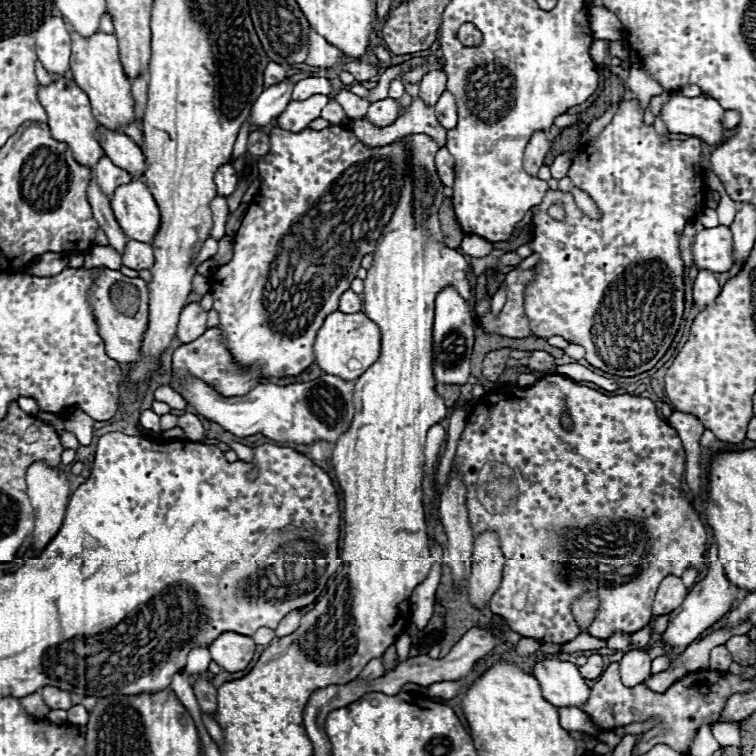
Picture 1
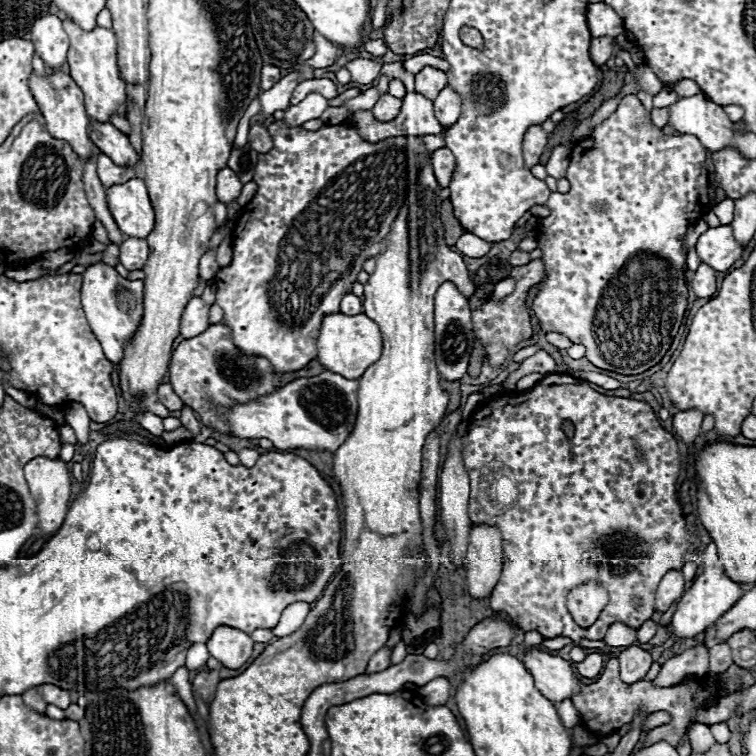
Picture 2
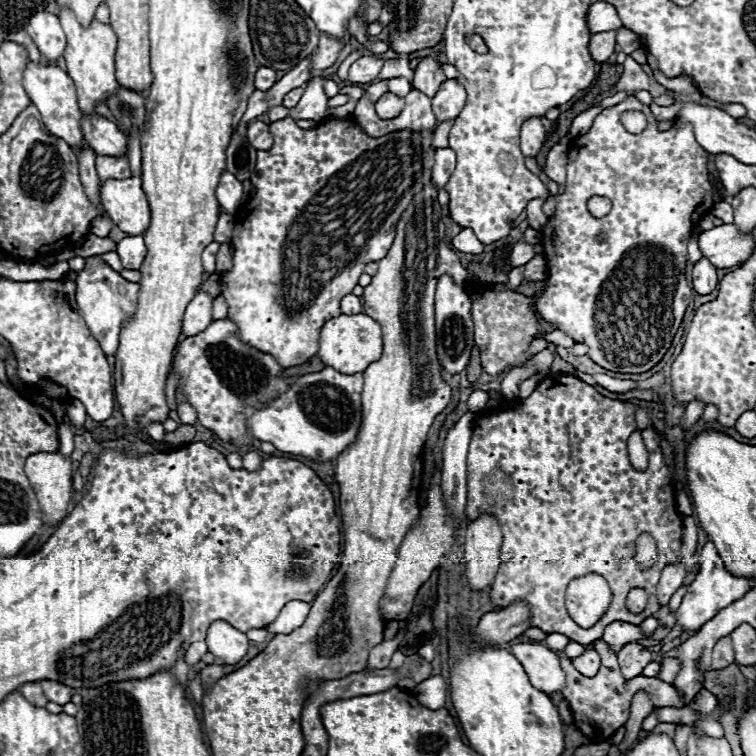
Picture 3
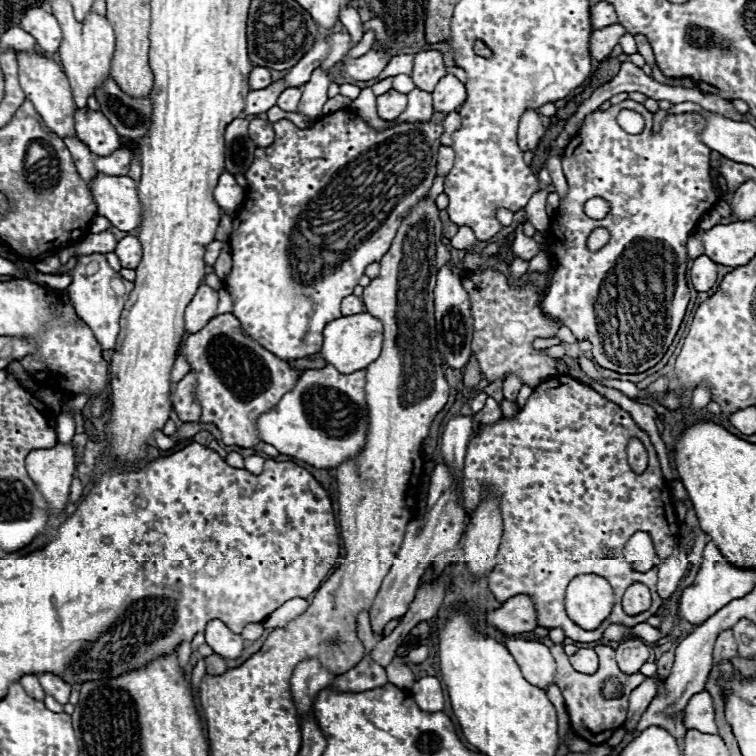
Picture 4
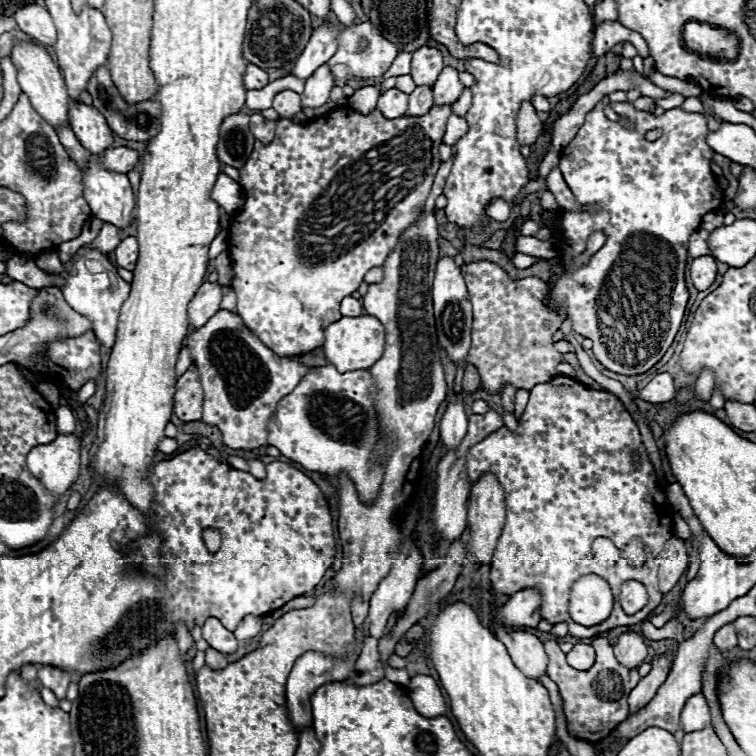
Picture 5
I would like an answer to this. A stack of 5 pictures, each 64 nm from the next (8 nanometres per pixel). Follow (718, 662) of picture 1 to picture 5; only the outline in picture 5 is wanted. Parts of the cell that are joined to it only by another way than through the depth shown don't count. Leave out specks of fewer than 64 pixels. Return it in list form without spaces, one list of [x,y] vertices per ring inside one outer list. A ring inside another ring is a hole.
[[[724,624],[716,630],[714,634],[714,644],[718,646],[718,650],[726,652],[726,650],[732,650],[738,642],[736,642],[736,630],[734,630],[734,624]]]

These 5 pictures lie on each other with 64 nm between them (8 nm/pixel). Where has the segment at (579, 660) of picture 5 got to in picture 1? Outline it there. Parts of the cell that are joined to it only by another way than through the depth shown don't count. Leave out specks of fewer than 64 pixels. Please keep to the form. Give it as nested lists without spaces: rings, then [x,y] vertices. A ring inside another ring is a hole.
[[[592,654],[588,658],[588,662],[584,666],[580,666],[580,674],[586,678],[586,680],[594,680],[602,674],[604,670],[604,662],[602,662],[602,656],[600,654]]]

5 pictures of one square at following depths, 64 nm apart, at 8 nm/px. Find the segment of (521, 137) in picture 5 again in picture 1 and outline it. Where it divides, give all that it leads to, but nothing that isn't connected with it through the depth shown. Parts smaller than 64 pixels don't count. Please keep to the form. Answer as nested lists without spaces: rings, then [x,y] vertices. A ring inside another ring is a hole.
[[[534,132],[526,144],[524,150],[524,168],[530,172],[530,176],[536,176],[538,168],[544,164],[544,156],[550,148],[550,142],[544,132]]]

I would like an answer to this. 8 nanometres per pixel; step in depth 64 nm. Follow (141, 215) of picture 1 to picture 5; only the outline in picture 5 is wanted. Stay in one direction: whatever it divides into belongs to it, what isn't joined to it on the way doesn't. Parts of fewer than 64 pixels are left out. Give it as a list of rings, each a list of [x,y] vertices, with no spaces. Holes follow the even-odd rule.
[[[94,154],[82,170],[82,186],[94,218],[118,228],[126,228],[132,222],[134,194],[126,174],[102,168],[98,164],[98,156]]]

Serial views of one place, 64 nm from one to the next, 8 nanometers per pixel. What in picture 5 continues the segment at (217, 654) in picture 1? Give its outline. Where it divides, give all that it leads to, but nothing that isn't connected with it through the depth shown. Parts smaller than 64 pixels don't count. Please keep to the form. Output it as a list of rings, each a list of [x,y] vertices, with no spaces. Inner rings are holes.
[[[208,618],[202,626],[202,638],[218,652],[234,652],[238,646],[238,640],[230,630],[226,630],[216,618]]]

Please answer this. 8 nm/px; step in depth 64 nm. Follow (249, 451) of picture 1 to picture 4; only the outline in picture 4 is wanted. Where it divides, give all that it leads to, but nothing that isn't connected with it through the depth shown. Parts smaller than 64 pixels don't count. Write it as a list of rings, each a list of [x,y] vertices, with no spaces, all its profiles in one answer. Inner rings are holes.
[[[252,455],[244,459],[244,468],[254,475],[262,473],[265,460],[257,455]]]

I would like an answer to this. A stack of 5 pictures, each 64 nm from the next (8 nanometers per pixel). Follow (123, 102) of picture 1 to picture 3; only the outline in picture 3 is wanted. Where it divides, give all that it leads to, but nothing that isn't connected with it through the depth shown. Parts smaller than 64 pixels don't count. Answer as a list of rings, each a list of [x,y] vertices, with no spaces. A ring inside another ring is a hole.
[[[60,6],[58,12],[60,24],[66,32],[66,48],[64,48],[64,60],[66,60],[66,72],[76,84],[78,94],[78,106],[84,114],[96,114],[94,104],[104,102],[106,96],[114,94],[120,86],[114,78],[114,52],[116,52],[116,34],[110,28],[110,24],[102,24],[98,20],[92,20],[88,28],[82,28],[74,16],[74,12],[66,6]]]

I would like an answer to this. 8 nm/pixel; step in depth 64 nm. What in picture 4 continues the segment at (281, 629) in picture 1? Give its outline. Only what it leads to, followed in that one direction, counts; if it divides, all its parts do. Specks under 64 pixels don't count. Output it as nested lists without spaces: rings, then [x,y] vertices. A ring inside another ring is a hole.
[[[294,598],[285,602],[278,610],[274,610],[262,624],[264,624],[264,628],[278,628],[278,626],[282,626],[282,624],[286,624],[286,622],[290,622],[292,620],[292,616],[298,616],[298,614],[302,614],[304,610],[306,610],[309,606],[309,601],[307,599],[302,598]]]

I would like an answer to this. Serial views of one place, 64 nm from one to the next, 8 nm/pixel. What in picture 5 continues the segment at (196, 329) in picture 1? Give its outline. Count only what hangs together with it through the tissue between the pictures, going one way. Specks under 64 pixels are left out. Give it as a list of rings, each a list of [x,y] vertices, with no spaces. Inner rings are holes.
[[[204,282],[188,306],[188,318],[192,328],[200,328],[202,324],[206,324],[206,320],[210,320],[210,316],[220,310],[220,300],[222,286],[218,282]]]

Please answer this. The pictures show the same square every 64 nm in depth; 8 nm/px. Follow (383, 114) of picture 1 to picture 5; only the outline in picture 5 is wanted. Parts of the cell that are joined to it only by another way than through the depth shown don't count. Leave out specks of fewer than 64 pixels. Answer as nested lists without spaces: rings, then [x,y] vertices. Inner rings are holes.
[[[396,88],[386,90],[386,92],[382,92],[380,98],[378,98],[378,108],[380,108],[380,112],[382,112],[386,118],[390,118],[390,120],[400,118],[400,116],[406,114],[408,94],[404,94],[404,92],[396,90]]]

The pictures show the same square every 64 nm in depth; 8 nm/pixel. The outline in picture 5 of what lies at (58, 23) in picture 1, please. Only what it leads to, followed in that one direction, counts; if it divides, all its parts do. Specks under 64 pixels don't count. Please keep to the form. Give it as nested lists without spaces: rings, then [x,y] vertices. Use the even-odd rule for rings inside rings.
[[[38,4],[20,6],[14,12],[14,20],[18,22],[20,30],[30,34],[40,44],[44,44],[44,46],[52,46],[54,44],[56,28],[54,28],[54,22],[52,22],[52,18],[50,18],[46,8],[38,6]]]

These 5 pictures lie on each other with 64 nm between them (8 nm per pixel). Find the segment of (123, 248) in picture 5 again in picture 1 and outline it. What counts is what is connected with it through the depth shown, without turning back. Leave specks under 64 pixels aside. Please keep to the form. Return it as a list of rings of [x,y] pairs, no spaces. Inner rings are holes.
[[[128,240],[124,254],[122,254],[122,264],[132,270],[148,270],[154,264],[152,246],[146,242]]]

